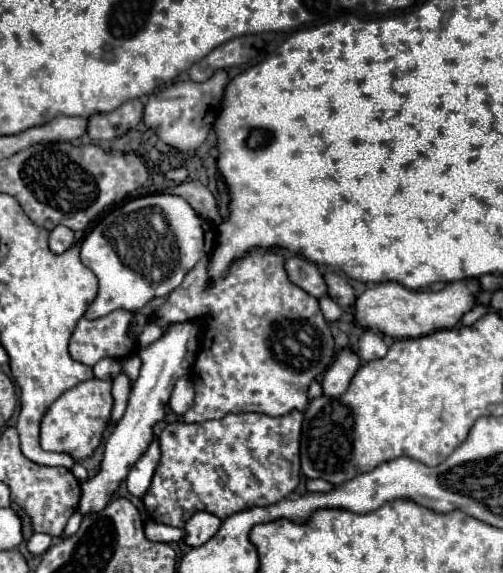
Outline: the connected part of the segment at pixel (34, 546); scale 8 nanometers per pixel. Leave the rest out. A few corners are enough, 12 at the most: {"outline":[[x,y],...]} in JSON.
{"outline":[[33,534],[27,542],[31,554],[43,554],[51,546],[47,534]]}

